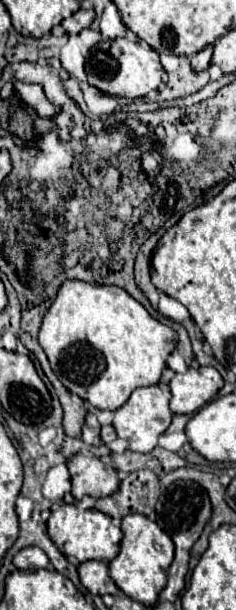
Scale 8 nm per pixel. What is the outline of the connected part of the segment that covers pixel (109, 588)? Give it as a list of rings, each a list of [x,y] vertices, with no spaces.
[[[89,560],[79,564],[79,578],[81,584],[91,592],[91,594],[121,594],[121,590],[117,588],[117,584],[111,580],[109,576],[109,568],[105,562],[97,562],[97,560]]]

